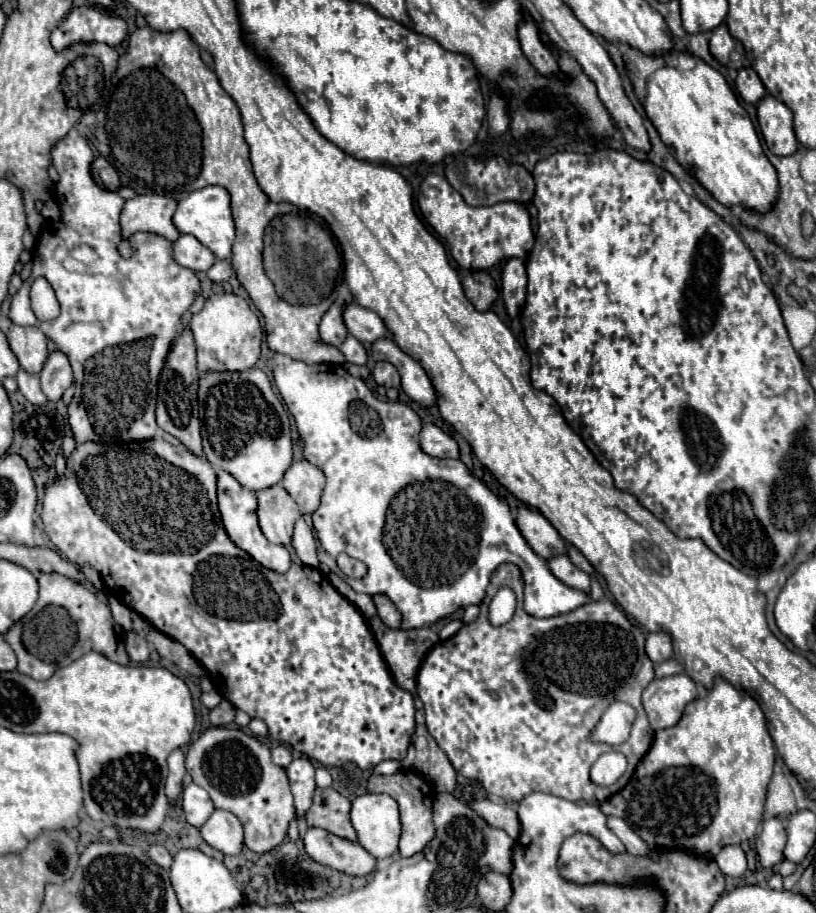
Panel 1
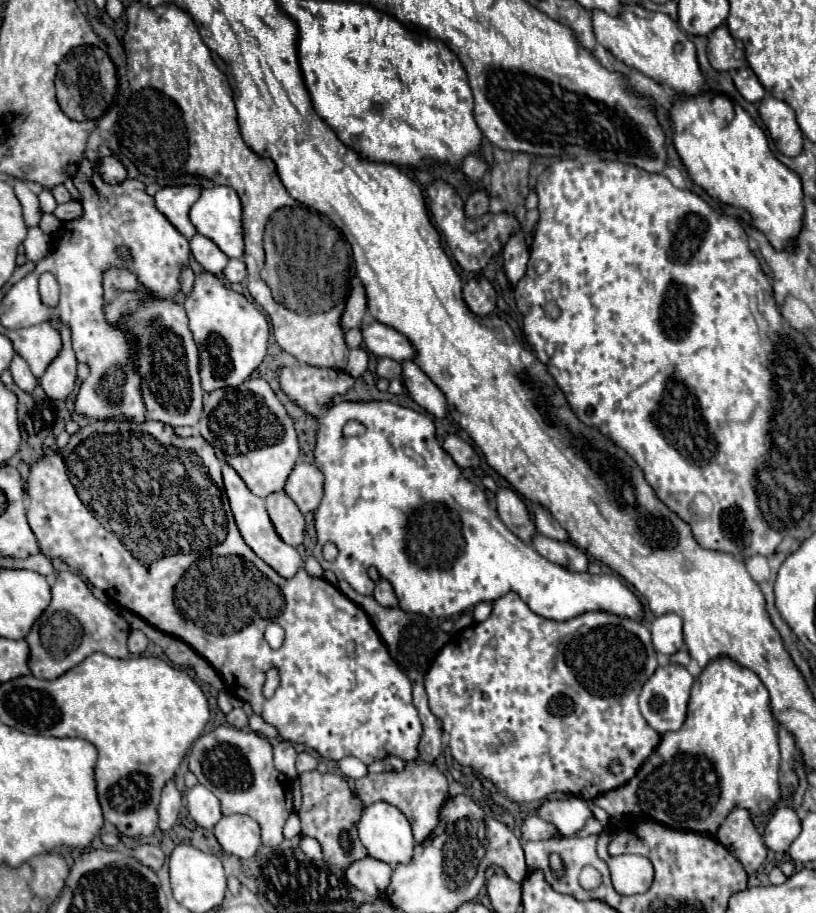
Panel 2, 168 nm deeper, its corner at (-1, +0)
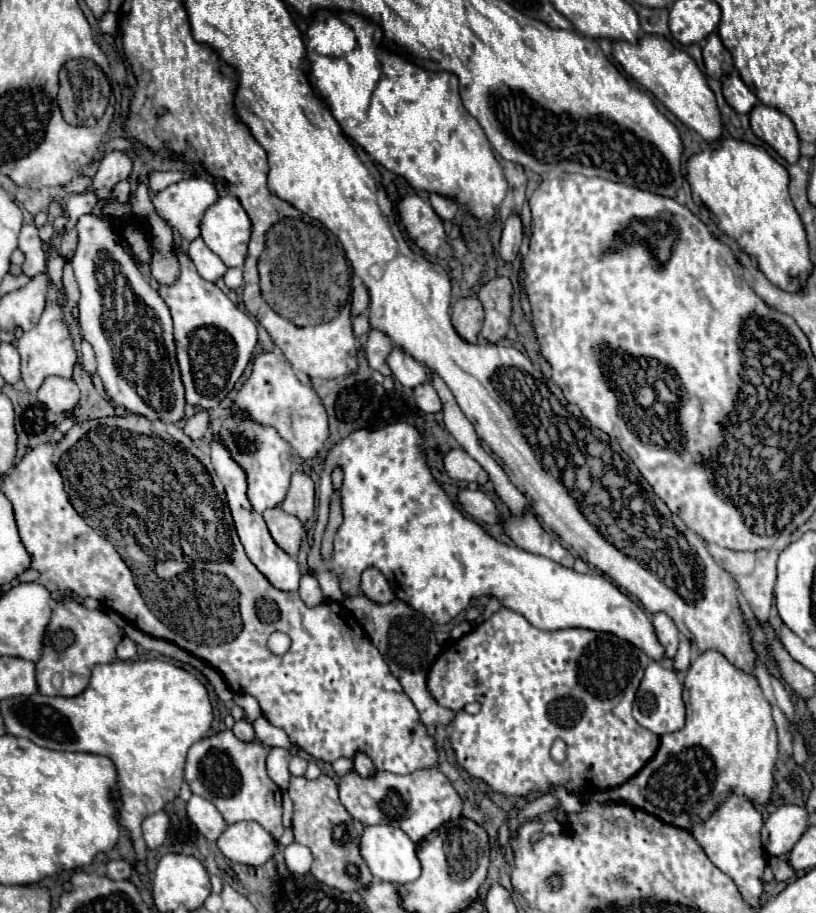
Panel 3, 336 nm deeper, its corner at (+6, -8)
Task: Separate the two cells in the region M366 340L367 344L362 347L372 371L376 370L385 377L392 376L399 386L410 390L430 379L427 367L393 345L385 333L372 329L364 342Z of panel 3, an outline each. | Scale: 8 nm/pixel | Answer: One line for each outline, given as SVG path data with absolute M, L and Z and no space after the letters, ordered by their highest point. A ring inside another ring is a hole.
M372 329L365 336L364 342L367 340L367 344L363 345L364 352L366 353L366 360L369 362L372 371L376 370L383 374L383 376L392 376L392 372L387 367L386 356L388 356L391 349L394 348L393 342L389 336L385 333Z
M394 346L386 356L387 367L399 386L412 390L418 384L430 379L427 367L405 353L403 349Z

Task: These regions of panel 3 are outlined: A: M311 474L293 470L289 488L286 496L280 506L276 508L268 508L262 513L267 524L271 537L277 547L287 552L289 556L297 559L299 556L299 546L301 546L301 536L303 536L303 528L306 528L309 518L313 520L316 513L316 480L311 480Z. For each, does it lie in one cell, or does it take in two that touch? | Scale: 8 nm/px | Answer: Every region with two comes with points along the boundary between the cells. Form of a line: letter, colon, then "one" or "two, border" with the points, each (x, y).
A: two, border (280, 504), (285, 511), (295, 515), (306, 524)

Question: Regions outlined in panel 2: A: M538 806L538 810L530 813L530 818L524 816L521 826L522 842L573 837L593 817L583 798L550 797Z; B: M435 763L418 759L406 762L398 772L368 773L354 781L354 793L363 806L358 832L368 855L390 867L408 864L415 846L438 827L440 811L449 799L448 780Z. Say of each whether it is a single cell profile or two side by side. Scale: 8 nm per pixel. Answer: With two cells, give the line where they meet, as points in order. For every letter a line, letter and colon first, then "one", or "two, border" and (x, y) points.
A: two, border (533, 813), (547, 819), (561, 836)
B: two, border (365, 807), (376, 799), (393, 805), (409, 822), (413, 838), (417, 843)

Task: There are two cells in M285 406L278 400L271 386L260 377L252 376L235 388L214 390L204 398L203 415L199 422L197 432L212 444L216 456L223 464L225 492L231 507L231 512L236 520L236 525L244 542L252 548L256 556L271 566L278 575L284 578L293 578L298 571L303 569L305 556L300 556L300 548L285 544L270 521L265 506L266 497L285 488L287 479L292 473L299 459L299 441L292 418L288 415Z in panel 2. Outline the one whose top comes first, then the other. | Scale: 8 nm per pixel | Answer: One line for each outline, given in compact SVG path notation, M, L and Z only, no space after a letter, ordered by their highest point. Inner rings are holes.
M252 376L235 388L214 390L211 394L207 394L204 398L203 415L201 415L197 432L209 444L212 444L222 464L229 464L238 472L252 494L266 499L270 494L285 488L301 452L295 425L286 411L268 382L260 377Z
M223 464L221 472L231 512L234 515L236 525L244 542L252 548L256 556L260 557L268 566L271 566L278 575L284 578L293 578L298 571L303 569L303 564L305 564L305 556L298 554L298 551L301 551L300 548L285 544L280 539L276 529L273 527L272 521L269 519L265 499L252 494L244 483L244 480L240 478L238 472L232 466Z

